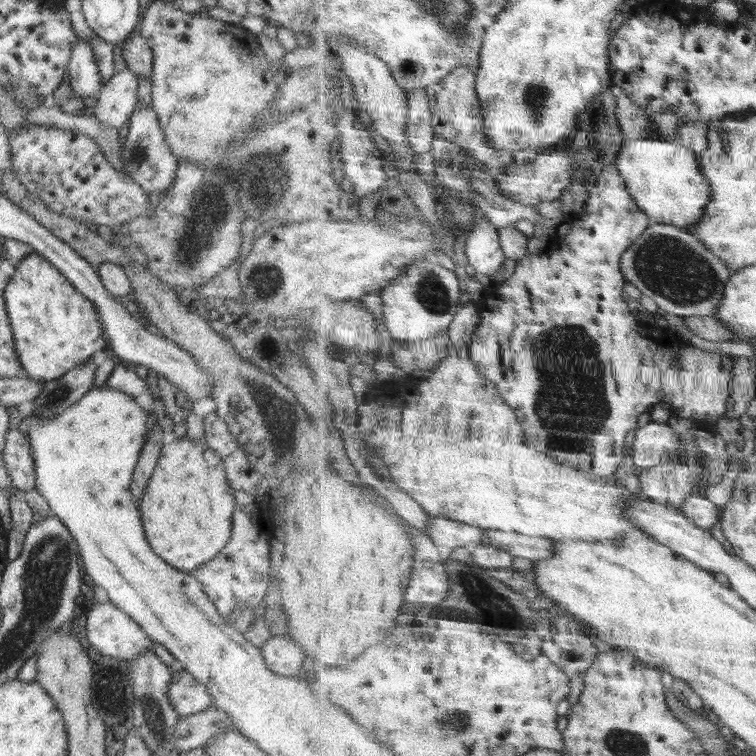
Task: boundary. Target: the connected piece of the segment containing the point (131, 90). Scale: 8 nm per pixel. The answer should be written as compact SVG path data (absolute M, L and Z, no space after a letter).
M119 64L115 76L108 80L108 84L101 86L95 95L97 102L93 116L110 128L119 129L124 126L130 120L138 102L138 78L139 76L127 66Z

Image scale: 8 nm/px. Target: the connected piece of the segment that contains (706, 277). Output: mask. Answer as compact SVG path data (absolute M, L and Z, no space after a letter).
M658 222L652 223L625 252L622 271L625 279L654 299L660 309L682 318L715 317L733 276L723 259L716 256L703 240L690 234L688 227Z

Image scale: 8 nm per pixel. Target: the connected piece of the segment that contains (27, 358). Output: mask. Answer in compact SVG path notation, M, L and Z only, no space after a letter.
M38 253L27 254L16 264L16 273L9 278L4 288L4 301L22 370L34 380L42 383L54 381L74 367L92 360L95 352L105 351L106 340L93 303L84 298L53 264Z

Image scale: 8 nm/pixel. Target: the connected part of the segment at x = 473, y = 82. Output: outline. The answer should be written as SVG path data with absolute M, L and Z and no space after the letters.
M458 67L436 86L427 88L430 99L433 122L437 136L442 136L470 149L470 154L486 163L487 171L498 178L505 173L508 165L515 162L515 153L502 150L491 144L485 131L485 116L482 112L481 100L477 91L477 73L468 67Z

